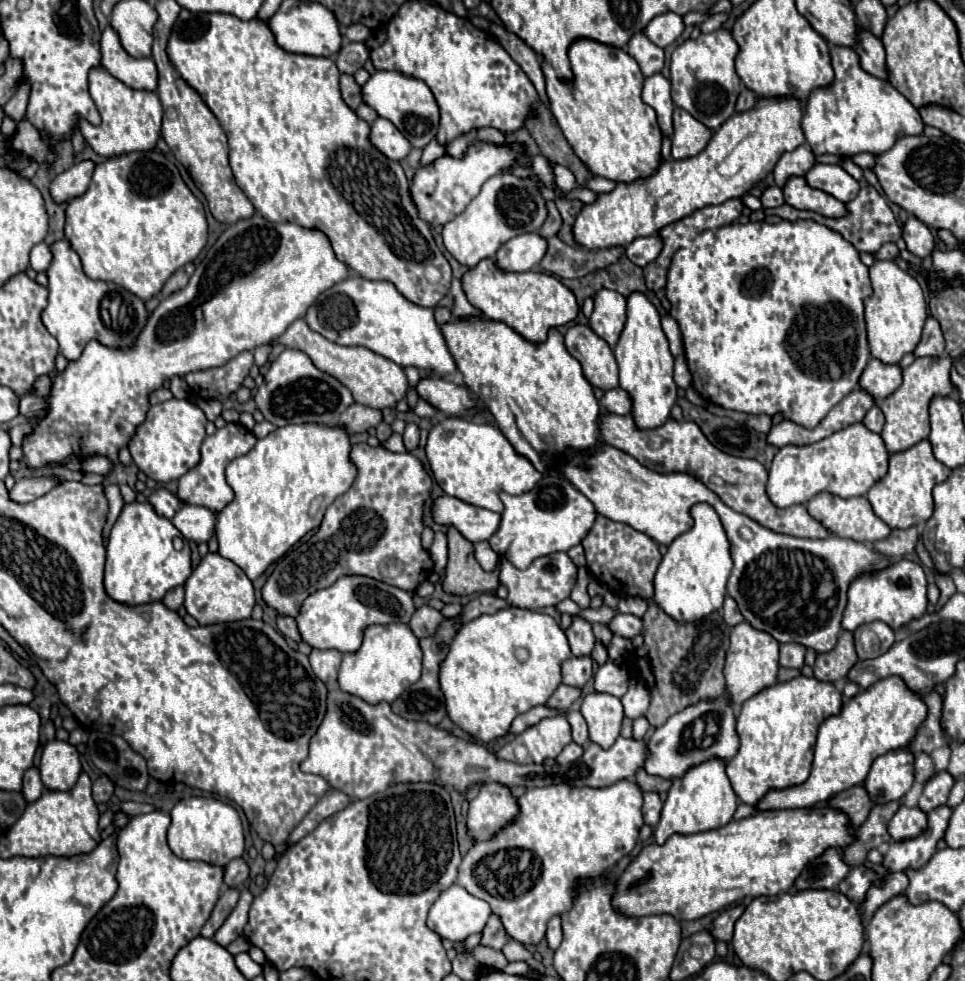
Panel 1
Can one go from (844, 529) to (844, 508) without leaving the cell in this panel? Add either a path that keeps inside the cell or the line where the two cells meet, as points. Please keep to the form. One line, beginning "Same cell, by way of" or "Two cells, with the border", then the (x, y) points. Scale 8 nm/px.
Same cell, by way of (844, 518)

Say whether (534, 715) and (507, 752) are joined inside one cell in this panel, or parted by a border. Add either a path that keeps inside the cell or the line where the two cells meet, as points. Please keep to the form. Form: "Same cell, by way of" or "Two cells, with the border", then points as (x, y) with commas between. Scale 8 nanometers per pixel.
Two cells, with the border (511, 736), (521, 734), (527, 728), (538, 724), (543, 718), (548, 718), (558, 713)

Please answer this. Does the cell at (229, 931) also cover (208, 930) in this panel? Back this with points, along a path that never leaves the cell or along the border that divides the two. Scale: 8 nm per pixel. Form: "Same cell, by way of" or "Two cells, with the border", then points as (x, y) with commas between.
Two cells, with the border (213, 939), (215, 932), (223, 925), (227, 916), (237, 905), (240, 898), (240, 889)

